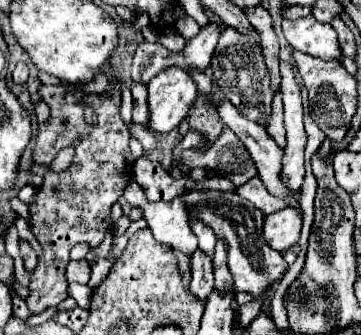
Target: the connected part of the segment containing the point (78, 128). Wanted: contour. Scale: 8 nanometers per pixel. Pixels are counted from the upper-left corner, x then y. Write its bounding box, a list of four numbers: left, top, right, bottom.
[26,83,134,315]

